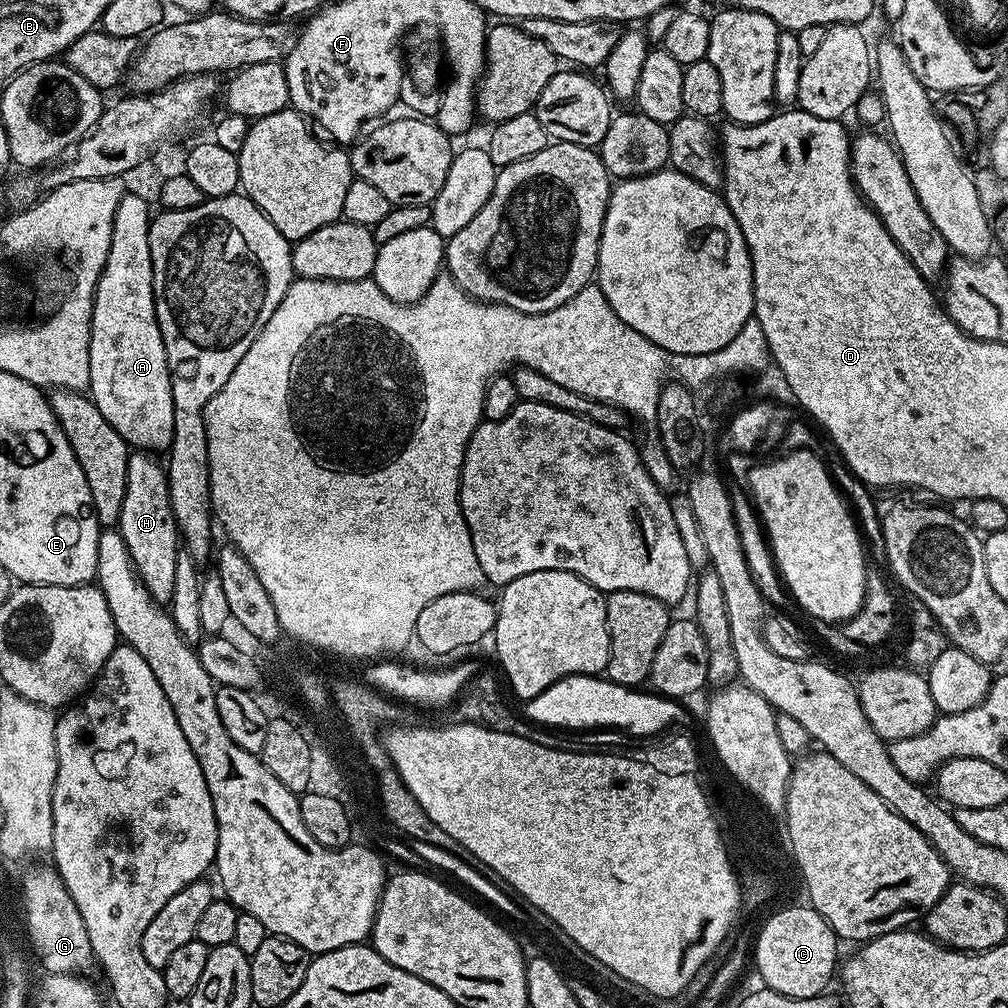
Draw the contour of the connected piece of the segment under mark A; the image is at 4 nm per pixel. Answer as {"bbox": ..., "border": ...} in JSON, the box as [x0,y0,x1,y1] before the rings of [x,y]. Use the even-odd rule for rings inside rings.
{"bbox":[90,190,174,454],"border":[[[132,190],[125,191],[123,198],[118,202],[114,210],[114,220],[112,222],[112,233],[110,234],[110,246],[104,259],[104,266],[100,269],[100,274],[96,278],[96,290],[92,293],[92,329],[90,330],[90,398],[98,406],[102,418],[118,430],[118,434],[133,449],[143,450],[149,454],[160,454],[172,447],[174,438],[174,398],[172,397],[172,387],[170,386],[170,374],[168,373],[168,363],[166,362],[166,350],[162,342],[160,327],[156,321],[156,307],[152,298],[152,263],[150,262],[150,238],[148,237],[148,225],[150,223],[150,211],[148,204]]]}

